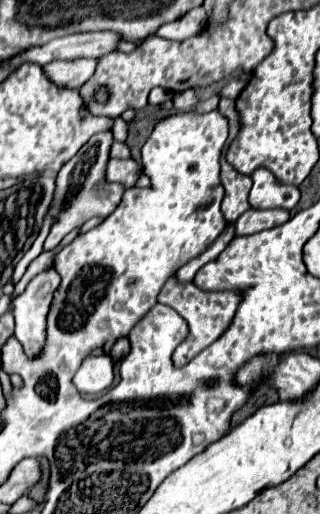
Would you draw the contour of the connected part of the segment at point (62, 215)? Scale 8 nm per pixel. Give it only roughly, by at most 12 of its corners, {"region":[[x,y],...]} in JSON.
{"region":[[112,131],[60,169],[44,249],[92,217],[108,217],[124,187],[106,181]]}

